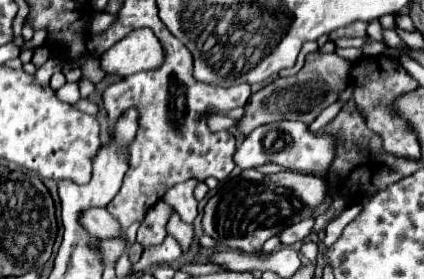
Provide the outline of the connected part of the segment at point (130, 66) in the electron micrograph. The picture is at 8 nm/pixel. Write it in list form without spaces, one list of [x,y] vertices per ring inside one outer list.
[[[136,29],[100,55],[100,69],[106,75],[126,77],[156,69],[162,61],[164,49],[156,35],[150,29]]]

